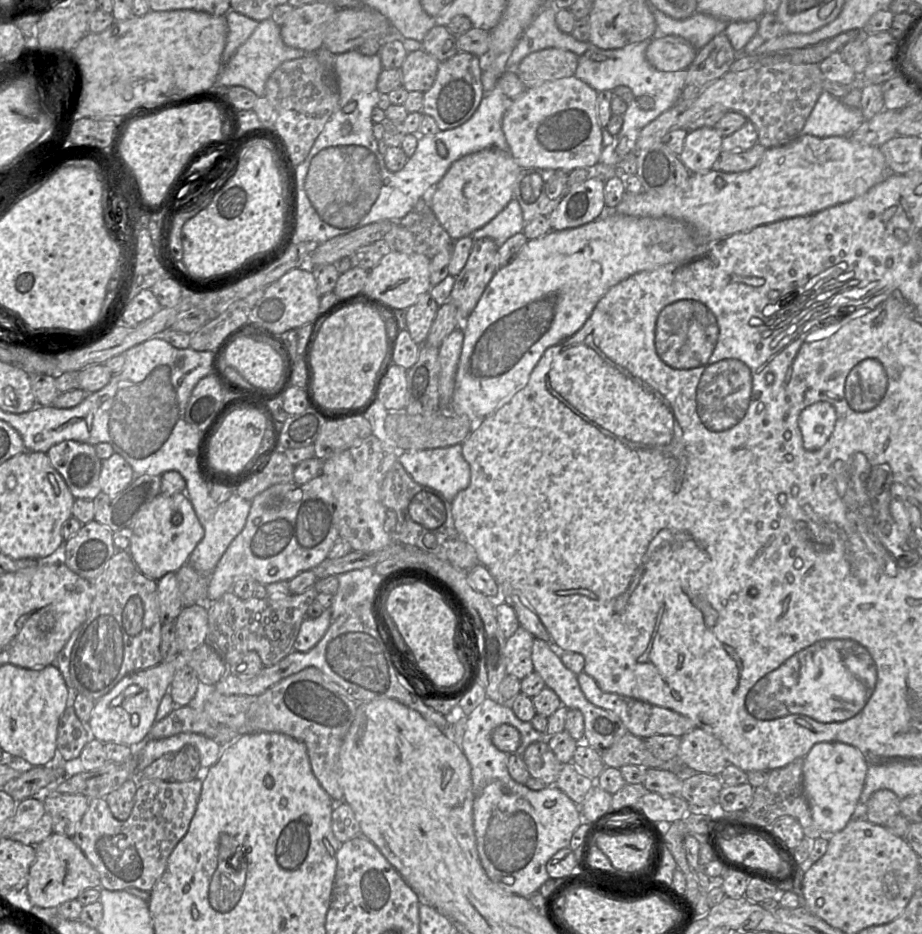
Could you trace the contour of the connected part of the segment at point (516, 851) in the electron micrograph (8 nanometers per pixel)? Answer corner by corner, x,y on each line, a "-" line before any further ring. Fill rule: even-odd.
486,698
467,717
466,728
461,738
460,748
466,756
470,768
474,793
473,826
476,846
481,865
488,878
506,892
528,898
550,878
546,870
548,860
560,849
569,847
574,831
582,823
580,807
555,785
534,791
525,784
513,780
508,772
508,753
497,749
492,741
492,731
501,724
510,724
520,733
521,741
514,752
523,756
526,748
533,742
546,741
549,735
534,729
531,722
520,720
509,704
498,704

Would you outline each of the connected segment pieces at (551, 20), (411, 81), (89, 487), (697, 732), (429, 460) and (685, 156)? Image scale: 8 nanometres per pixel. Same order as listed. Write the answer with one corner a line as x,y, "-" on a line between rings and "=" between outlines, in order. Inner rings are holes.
553,5
544,6
525,29
509,55
505,71
515,70
529,54
547,48
559,48
583,55
592,45
576,40
571,34
562,32
556,24
557,9
=
423,49
408,53
400,67
402,87
408,92
426,92
434,83
438,66
439,61
=
65,440
52,446
46,454
52,466
64,479
75,499
93,500
101,494
100,473
102,460
97,456
94,445
74,440
=
697,727
681,737
677,759
694,771
713,776
719,776
729,764
721,741
=
462,445
400,452
398,461
418,484
441,493
450,503
470,483
=
714,127
689,131
679,159
691,173
714,169
722,153
722,140

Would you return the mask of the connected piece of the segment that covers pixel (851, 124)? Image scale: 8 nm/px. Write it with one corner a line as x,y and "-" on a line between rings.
824,91
805,122
802,134
821,138
849,136
864,120
859,107
847,106

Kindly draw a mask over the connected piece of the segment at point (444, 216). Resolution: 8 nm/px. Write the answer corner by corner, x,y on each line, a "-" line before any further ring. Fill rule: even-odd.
497,148
466,155
455,161
430,192
430,206
452,240
471,236
497,216
514,198
514,184
521,168
513,157

